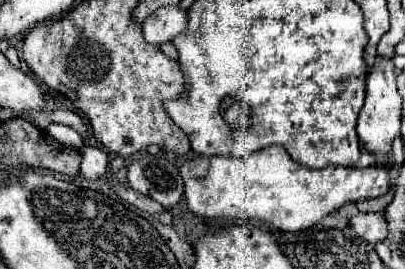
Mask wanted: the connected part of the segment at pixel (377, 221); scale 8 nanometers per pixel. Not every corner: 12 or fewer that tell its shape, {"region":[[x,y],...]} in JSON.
{"region":[[356,212],[350,226],[372,244],[388,236],[384,214]]}

